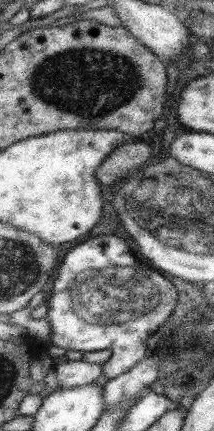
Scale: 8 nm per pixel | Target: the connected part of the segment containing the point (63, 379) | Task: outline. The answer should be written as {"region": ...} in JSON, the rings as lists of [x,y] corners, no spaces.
{"region":[[[82,359],[58,364],[55,370],[58,385],[64,389],[78,387],[78,385],[90,385],[102,375],[102,366]]]}

